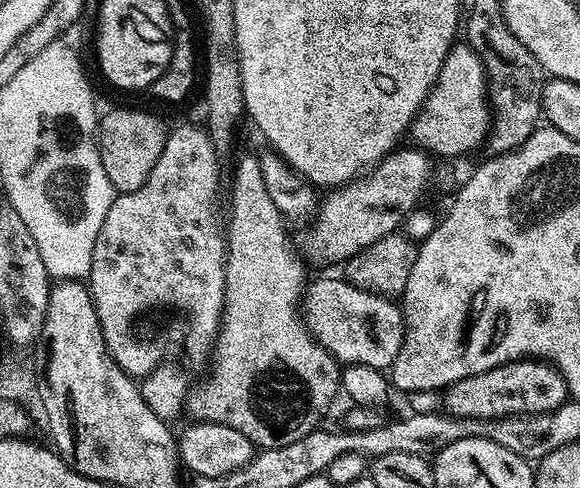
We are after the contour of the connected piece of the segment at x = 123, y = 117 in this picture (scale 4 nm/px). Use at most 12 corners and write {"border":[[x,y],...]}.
{"border":[[110,110],[98,151],[118,194],[148,180],[168,126],[146,110]]}

